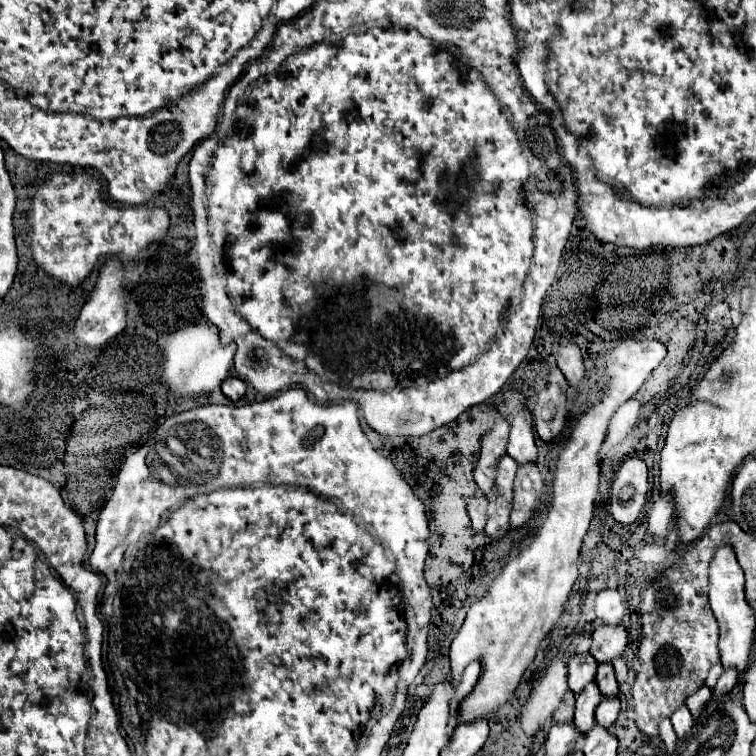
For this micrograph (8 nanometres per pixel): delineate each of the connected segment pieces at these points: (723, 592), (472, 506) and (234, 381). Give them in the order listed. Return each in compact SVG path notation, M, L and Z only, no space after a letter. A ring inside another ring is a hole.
M721 544L709 566L709 604L719 622L719 654L723 668L735 666L739 674L749 664L749 654L755 642L755 612L745 600L745 578L737 562L735 550L729 544Z
M477 490L477 494L471 498L471 502L467 506L475 532L483 532L483 528L485 528L485 506L487 506L487 496L481 490Z
M227 378L221 388L223 388L223 394L233 402L237 402L245 394L245 382L241 378Z

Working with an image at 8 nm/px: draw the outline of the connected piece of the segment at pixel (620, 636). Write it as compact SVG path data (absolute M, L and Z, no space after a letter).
M623 624L617 626L597 626L593 632L593 644L589 652L597 662L611 662L621 656L627 646L627 630Z

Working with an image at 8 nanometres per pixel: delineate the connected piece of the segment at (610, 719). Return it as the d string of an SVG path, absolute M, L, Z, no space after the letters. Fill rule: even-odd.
M603 696L603 700L599 702L599 706L595 710L595 720L601 726L611 728L615 724L617 716L619 716L619 710L621 710L621 706L619 706L619 698L617 696L611 696L611 698Z

